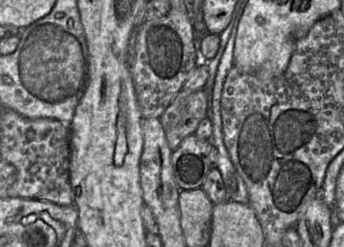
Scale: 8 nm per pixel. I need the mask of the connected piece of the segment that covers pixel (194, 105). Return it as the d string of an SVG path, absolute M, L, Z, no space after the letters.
M182 89L159 120L169 148L174 151L189 135L195 134L199 123L208 116L209 95L205 89Z

